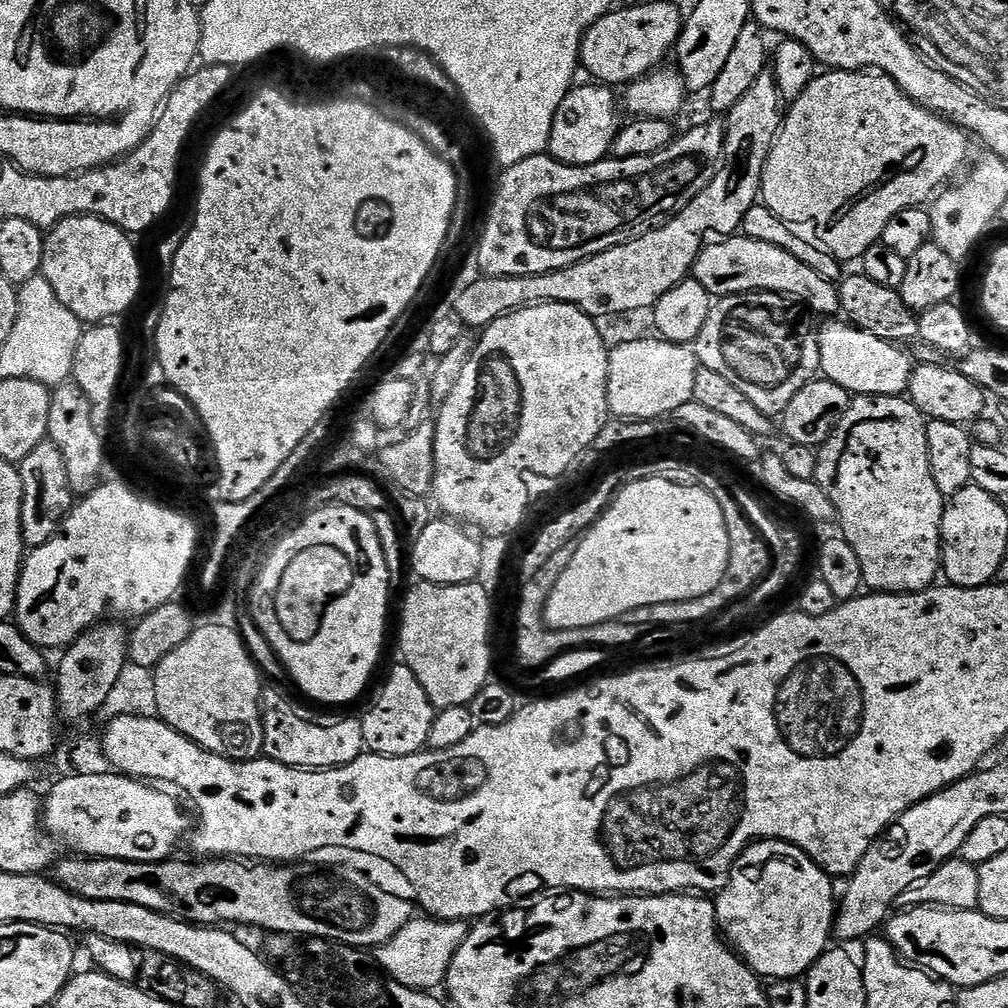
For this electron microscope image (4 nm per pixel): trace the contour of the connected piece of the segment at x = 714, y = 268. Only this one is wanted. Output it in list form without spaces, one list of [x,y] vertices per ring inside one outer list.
[[[743,234],[705,243],[694,262],[691,275],[714,298],[737,296],[743,292],[776,292],[779,296],[799,302],[817,317],[824,316],[820,318],[832,318],[840,312],[837,281],[822,278],[822,274],[810,270],[806,262],[798,262],[794,254],[786,254],[786,250],[778,250],[778,246],[770,246],[770,242],[758,242]]]

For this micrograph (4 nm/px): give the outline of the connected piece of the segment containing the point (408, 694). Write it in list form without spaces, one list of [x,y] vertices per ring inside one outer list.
[[[397,662],[376,700],[376,705],[362,716],[365,749],[377,756],[409,756],[421,751],[430,738],[430,726],[436,713],[437,709],[432,707],[414,670],[410,670],[403,662]]]

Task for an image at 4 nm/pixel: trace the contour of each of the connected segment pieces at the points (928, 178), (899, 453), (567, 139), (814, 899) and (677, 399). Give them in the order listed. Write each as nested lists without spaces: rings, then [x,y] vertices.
[[[872,70],[825,71],[789,108],[764,163],[762,202],[787,224],[807,230],[811,239],[841,262],[859,261],[870,246],[881,243],[886,222],[894,214],[927,205],[968,156],[969,137],[963,128],[918,106],[891,78]]]
[[[858,396],[849,403],[844,417],[838,422],[838,426],[828,436],[828,441],[821,444],[816,453],[816,483],[821,490],[834,502],[836,520],[842,531],[842,539],[854,546],[854,554],[858,554],[858,563],[862,566],[862,578],[864,588],[873,593],[878,592],[921,592],[933,587],[937,583],[942,572],[940,559],[940,523],[944,517],[946,497],[938,490],[934,482],[934,474],[930,470],[930,454],[926,446],[926,430],[928,429],[926,418],[912,401],[904,396]]]
[[[599,82],[577,83],[562,98],[550,130],[547,155],[563,164],[597,164],[611,153],[612,143],[622,127],[621,105],[611,87]]]
[[[784,840],[755,841],[736,860],[728,885],[715,897],[717,925],[727,943],[757,976],[769,981],[803,977],[812,963],[828,951],[834,936],[838,899],[832,887],[832,879],[803,850]]]
[[[628,340],[611,349],[608,357],[608,410],[613,417],[629,420],[658,420],[671,417],[678,406],[693,403],[694,378],[698,361],[695,347],[671,344],[669,340]]]

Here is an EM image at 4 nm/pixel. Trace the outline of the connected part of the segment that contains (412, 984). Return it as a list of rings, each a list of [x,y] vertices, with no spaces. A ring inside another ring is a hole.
[[[414,918],[390,942],[375,949],[374,960],[387,975],[402,986],[421,990],[436,990],[445,983],[448,967],[462,942],[468,937],[469,925],[462,920]]]

